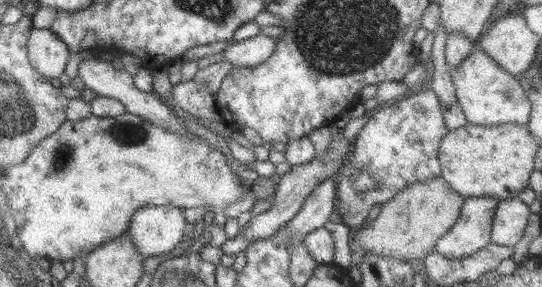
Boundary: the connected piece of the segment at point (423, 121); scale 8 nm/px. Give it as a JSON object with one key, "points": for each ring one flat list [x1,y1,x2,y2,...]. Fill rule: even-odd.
{"points":[[429,89,419,90,419,92,406,97,403,100,394,101,383,105,383,107,374,111,373,115,367,119,367,122,361,126,361,130,352,139,350,153,345,157,343,165,339,167,333,180,335,181,335,215,339,221,350,228,352,231,359,229,365,222,365,217,369,209,375,203,382,204,397,195,403,187,417,181,426,180,439,176,440,165,437,159,437,150,441,138,448,132,442,119,437,95],[351,170,365,170,373,178,373,187,365,193,354,193,351,189]]}

